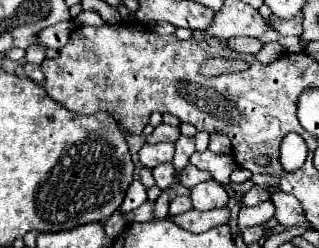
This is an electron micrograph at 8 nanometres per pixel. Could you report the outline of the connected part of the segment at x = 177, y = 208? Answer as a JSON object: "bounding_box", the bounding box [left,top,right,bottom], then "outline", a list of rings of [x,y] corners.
{"bounding_box":[169,195,193,215],"outline":[[[177,195],[171,205],[169,205],[169,215],[181,215],[181,213],[187,213],[191,211],[193,205],[191,205],[191,199],[185,197],[185,195]]]}

